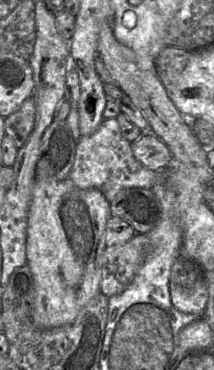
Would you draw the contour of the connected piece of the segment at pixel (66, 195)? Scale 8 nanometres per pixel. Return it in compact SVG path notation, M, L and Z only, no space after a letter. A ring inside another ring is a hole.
M69 178L35 181L28 211L26 258L35 287L31 319L39 329L53 329L72 323L79 311L99 294L98 261L105 250L105 227L110 204L97 189L81 189Z

